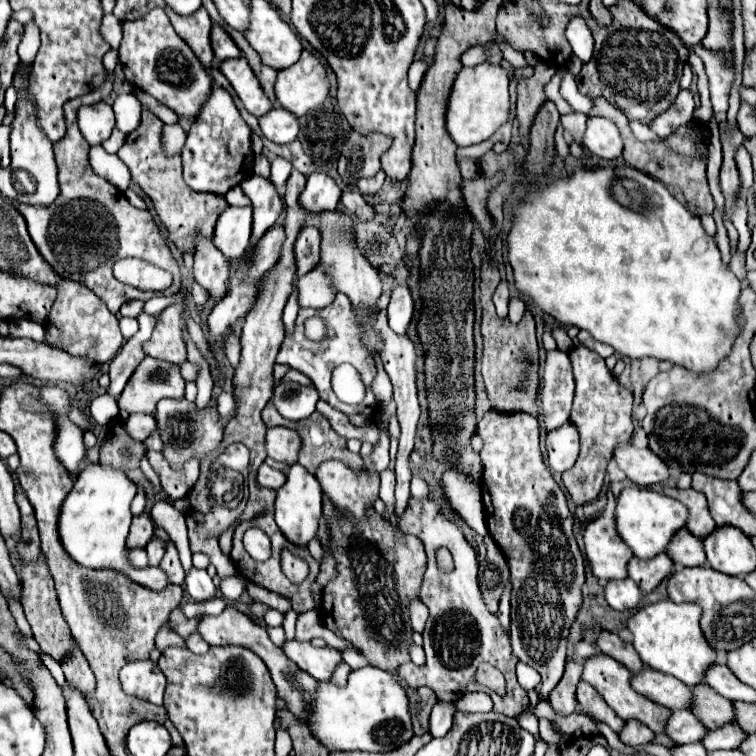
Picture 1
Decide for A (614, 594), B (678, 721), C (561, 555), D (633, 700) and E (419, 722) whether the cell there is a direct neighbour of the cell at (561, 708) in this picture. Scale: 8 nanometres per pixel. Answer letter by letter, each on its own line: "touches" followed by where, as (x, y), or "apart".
A: apart
B: apart
C: touches (559, 680)
D: touches (581, 670)
E: apart

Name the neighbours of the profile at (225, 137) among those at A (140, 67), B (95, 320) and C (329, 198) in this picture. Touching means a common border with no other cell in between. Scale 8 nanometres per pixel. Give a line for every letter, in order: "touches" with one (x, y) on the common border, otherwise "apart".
A: touches (203, 103)
B: apart
C: apart

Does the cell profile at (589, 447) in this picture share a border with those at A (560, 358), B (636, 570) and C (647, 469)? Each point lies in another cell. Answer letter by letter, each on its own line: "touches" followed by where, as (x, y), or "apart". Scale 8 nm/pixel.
A: touches (574, 384)
B: apart
C: touches (616, 447)

